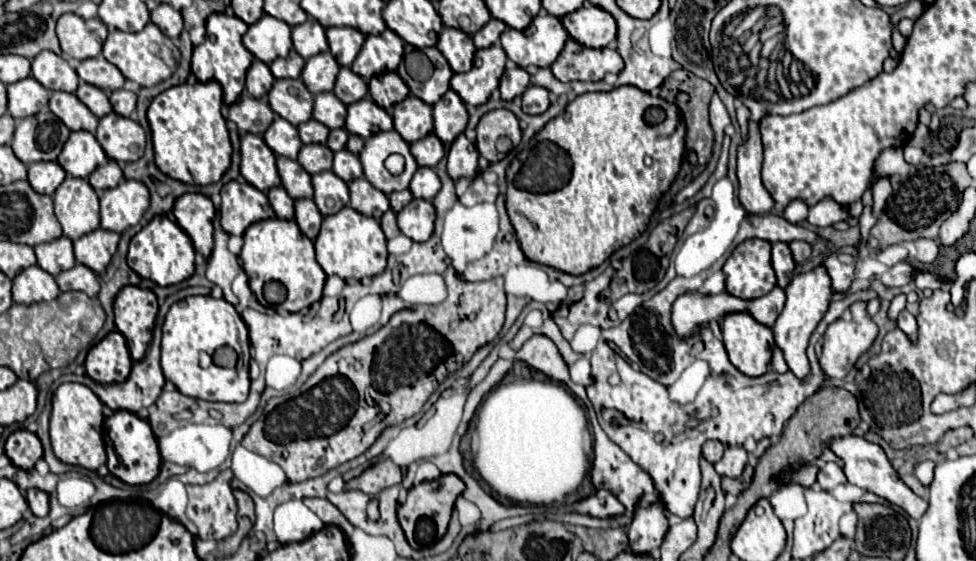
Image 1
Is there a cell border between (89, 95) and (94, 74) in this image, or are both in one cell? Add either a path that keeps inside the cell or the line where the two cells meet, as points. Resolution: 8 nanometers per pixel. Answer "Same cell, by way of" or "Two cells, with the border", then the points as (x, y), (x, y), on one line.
Two cells, with the border (80, 81), (86, 82), (87, 84), (92, 84), (93, 86), (97, 86), (97, 88), (104, 90), (108, 95)

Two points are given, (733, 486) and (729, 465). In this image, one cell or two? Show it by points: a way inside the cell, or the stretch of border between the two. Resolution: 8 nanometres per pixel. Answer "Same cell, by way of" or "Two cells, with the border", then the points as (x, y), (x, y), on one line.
Two cells, with the border (721, 477), (729, 477), (732, 479), (740, 478)

